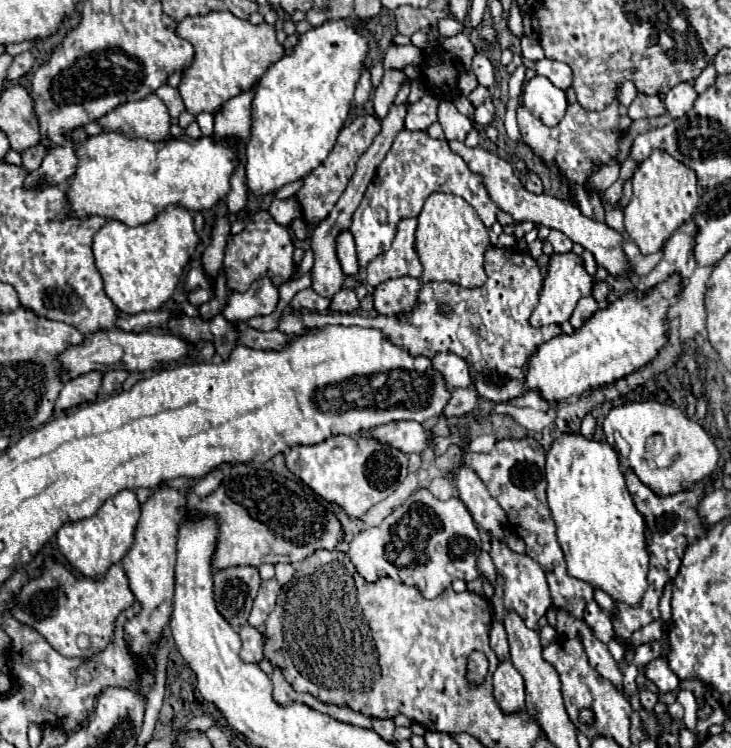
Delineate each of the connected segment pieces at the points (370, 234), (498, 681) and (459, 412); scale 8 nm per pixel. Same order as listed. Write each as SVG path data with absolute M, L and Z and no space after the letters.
M400 130L392 150L376 168L360 206L352 214L350 232L356 240L358 264L368 266L378 254L386 252L392 246L398 222L402 218L416 218L424 200L432 192L450 192L462 196L478 212L486 228L492 228L496 222L498 206L492 202L492 198L488 198L484 178L480 178L480 174L472 174L468 164L450 150L448 140L432 140L424 130Z
M502 660L494 672L494 696L504 712L524 710L524 680L510 660Z
M454 388L452 398L448 400L448 406L444 406L446 418L460 418L476 408L478 394L474 388Z

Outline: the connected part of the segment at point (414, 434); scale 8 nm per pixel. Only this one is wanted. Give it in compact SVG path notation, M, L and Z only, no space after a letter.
M408 420L376 426L368 434L384 444L390 444L392 448L406 452L406 454L412 454L412 452L420 454L430 444L430 434L424 428L424 424L408 422Z

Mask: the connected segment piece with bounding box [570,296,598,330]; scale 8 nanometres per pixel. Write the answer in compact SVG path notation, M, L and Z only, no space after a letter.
M588 296L588 298L582 298L580 302L578 302L578 306L576 306L576 310L574 310L574 314L572 314L572 318L570 318L570 324L572 324L572 328L574 330L578 330L594 312L598 310L598 302L592 298L592 296Z

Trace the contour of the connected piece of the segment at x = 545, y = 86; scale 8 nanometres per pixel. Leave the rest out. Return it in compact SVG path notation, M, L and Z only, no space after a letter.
M534 76L522 90L522 106L528 108L546 126L556 126L566 114L566 94L548 78Z

